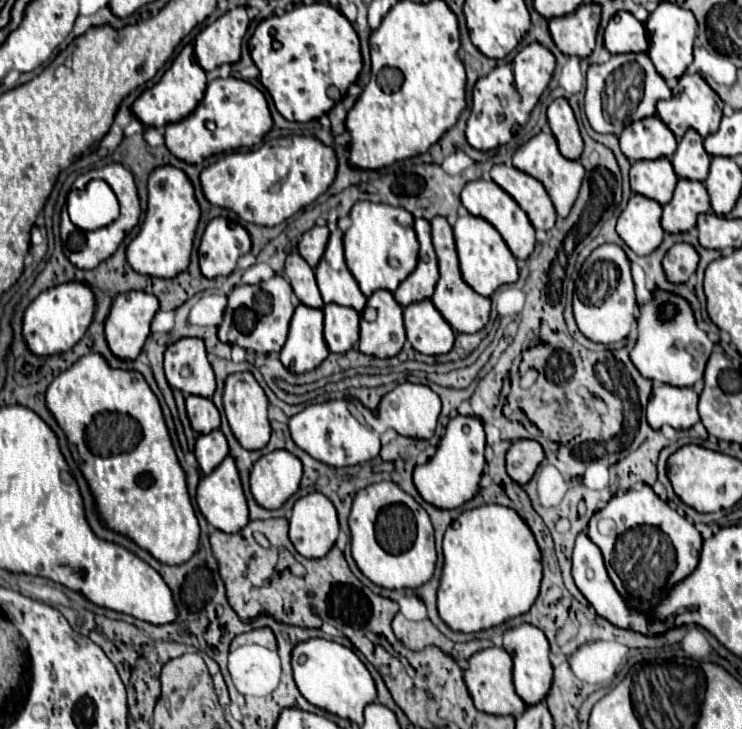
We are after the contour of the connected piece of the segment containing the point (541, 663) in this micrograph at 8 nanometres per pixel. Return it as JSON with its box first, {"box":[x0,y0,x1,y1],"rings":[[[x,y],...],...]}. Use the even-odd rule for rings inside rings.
{"box":[503,623,553,705],"rings":[[[523,623],[517,627],[511,627],[503,633],[503,649],[511,655],[513,659],[513,685],[517,695],[523,699],[527,705],[535,705],[537,701],[545,699],[545,693],[549,691],[553,669],[549,661],[549,643],[545,633],[541,633],[535,625]]]}

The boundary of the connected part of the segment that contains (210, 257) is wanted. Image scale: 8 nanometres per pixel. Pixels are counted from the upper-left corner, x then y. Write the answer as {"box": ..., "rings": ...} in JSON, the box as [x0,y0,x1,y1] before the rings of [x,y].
{"box":[199,217,251,279],"rings":[[[215,217],[209,221],[201,245],[199,245],[199,265],[207,279],[227,277],[235,267],[237,259],[251,251],[251,237],[245,227],[227,221],[225,217]]]}

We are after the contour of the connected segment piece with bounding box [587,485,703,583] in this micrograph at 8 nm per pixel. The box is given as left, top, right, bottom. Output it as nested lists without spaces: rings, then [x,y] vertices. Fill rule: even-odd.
[[[641,485],[641,487],[637,487],[637,489],[629,489],[629,491],[625,491],[625,493],[623,493],[623,491],[617,493],[617,495],[607,503],[607,507],[605,507],[603,511],[599,511],[597,517],[591,519],[591,523],[589,523],[589,533],[587,533],[587,535],[589,535],[589,539],[591,539],[591,541],[601,549],[601,553],[603,553],[603,549],[615,549],[615,539],[621,535],[621,529],[633,529],[633,527],[637,527],[637,525],[651,525],[651,527],[657,527],[657,529],[661,529],[661,531],[671,539],[671,545],[673,545],[673,549],[675,549],[675,567],[673,567],[673,571],[667,575],[665,583],[675,583],[675,581],[687,577],[687,575],[697,567],[697,563],[699,563],[699,553],[701,553],[701,543],[703,543],[701,533],[695,529],[693,523],[689,523],[685,517],[681,517],[681,515],[679,515],[675,509],[671,509],[665,501],[661,501],[649,485]],[[605,517],[609,517],[609,519],[615,523],[615,529],[611,529],[609,533],[599,529],[599,521],[605,519]]]

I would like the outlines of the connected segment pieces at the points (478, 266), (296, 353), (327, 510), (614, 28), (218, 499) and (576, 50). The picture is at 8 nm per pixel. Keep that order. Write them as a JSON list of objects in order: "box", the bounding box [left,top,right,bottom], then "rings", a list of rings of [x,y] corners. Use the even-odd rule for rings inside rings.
[{"box":[453,215,517,297],"rings":[[[465,215],[459,217],[457,223],[453,225],[455,231],[455,243],[457,243],[457,253],[461,261],[461,273],[463,279],[483,297],[491,297],[491,293],[505,283],[515,283],[517,281],[517,261],[509,247],[505,245],[503,237],[489,225],[485,219],[475,217],[475,215]]]},{"box":[281,305,329,373],"rings":[[[297,305],[287,343],[281,349],[281,361],[293,373],[303,373],[315,369],[325,357],[329,349],[323,339],[323,311],[307,305]]]},{"box":[289,493,339,557],"rings":[[[309,493],[295,501],[289,519],[289,539],[305,557],[325,557],[339,535],[337,511],[323,493]]]},{"box":[605,11,649,53],"rings":[[[619,11],[605,29],[605,47],[611,53],[643,53],[649,49],[645,25],[629,11]]]},{"box":[197,457,249,533],"rings":[[[225,457],[225,461],[221,465],[217,465],[217,469],[213,469],[209,475],[205,475],[199,481],[197,487],[197,505],[203,513],[203,517],[215,525],[219,531],[225,533],[237,533],[241,531],[247,523],[249,523],[249,511],[247,511],[247,501],[243,495],[243,487],[241,487],[241,479],[239,479],[239,471],[235,467],[233,457]]]},{"box":[549,3,601,57],"rings":[[[581,3],[573,13],[549,19],[549,31],[565,55],[589,57],[601,23],[599,3]]]}]

